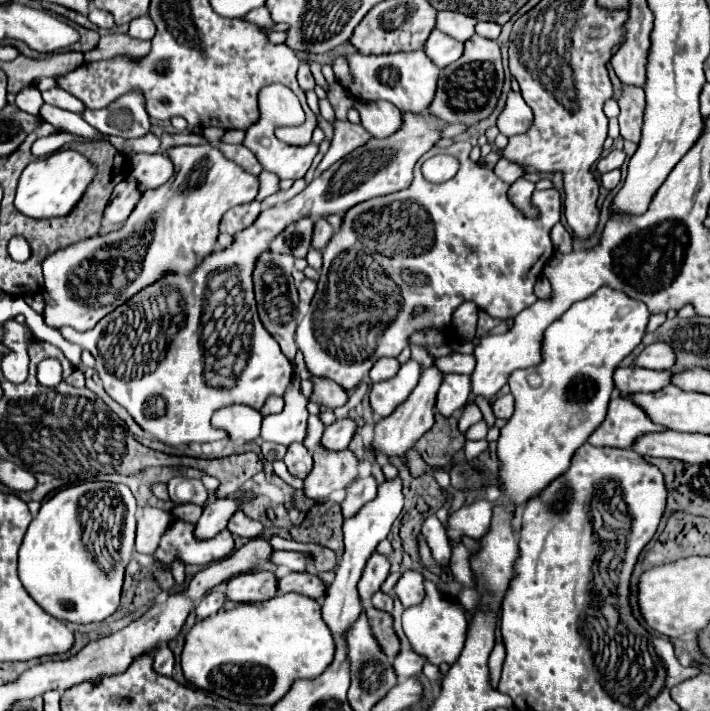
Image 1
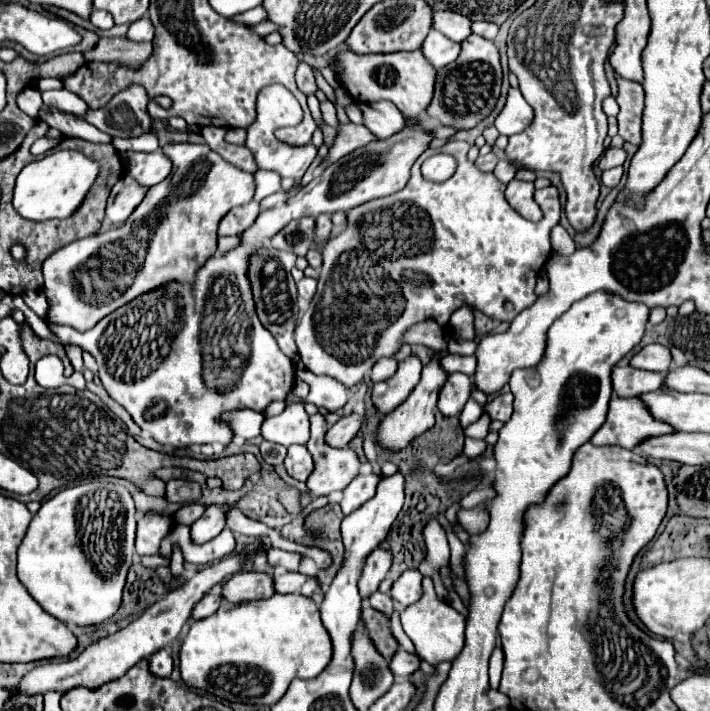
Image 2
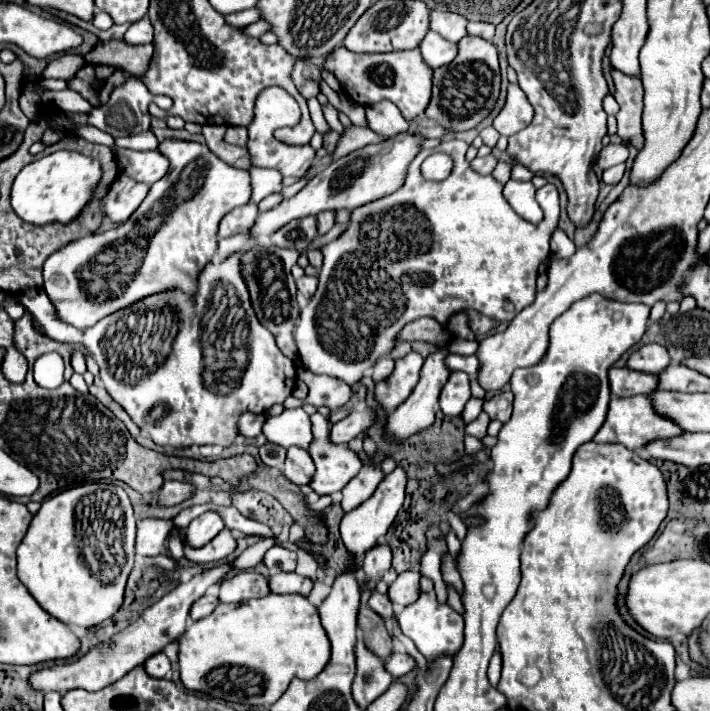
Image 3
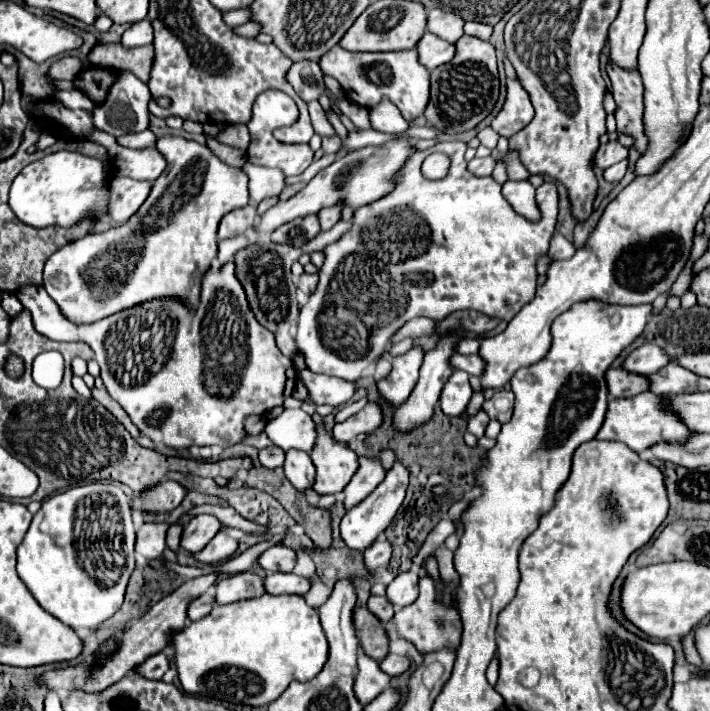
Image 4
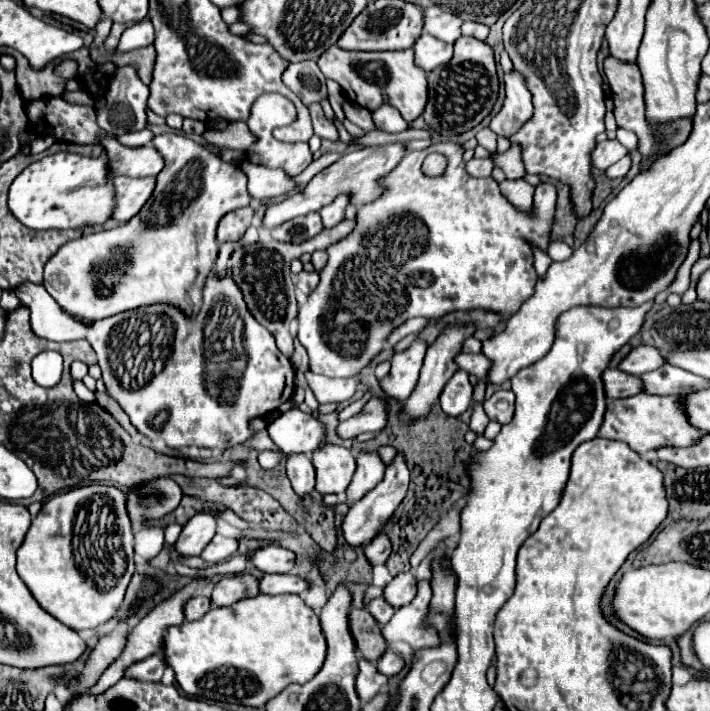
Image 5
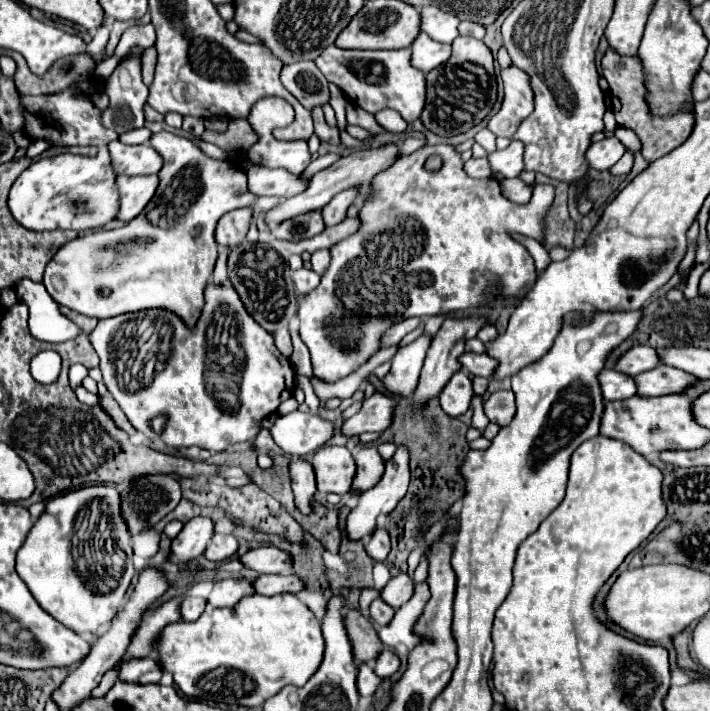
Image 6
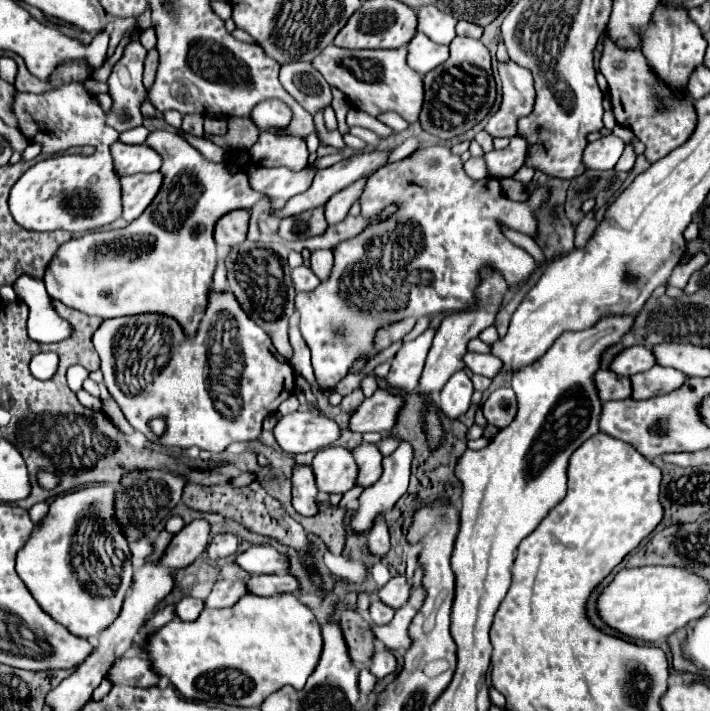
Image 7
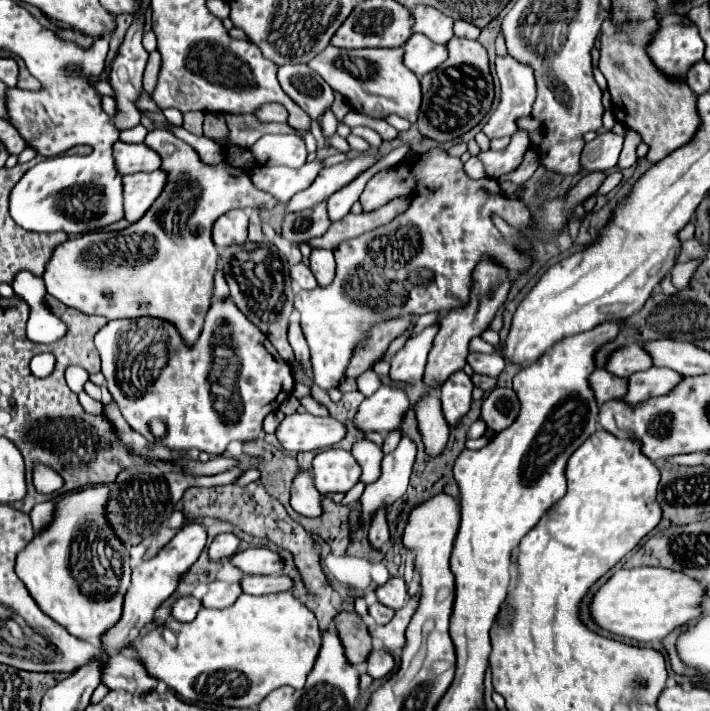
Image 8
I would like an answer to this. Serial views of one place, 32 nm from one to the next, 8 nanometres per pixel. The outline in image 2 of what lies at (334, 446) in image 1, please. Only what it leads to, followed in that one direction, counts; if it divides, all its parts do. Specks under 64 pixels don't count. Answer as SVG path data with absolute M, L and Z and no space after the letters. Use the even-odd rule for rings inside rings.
M352 412L350 416L344 416L340 418L334 426L328 428L326 432L326 442L332 444L334 448L342 448L342 446L348 446L348 442L360 432L360 428L366 424L366 416L364 414L358 414L358 412Z

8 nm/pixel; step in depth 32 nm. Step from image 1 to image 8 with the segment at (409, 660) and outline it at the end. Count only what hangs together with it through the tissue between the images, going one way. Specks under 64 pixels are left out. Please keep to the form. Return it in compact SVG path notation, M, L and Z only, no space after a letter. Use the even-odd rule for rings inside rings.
M372 650L366 660L366 672L372 678L382 678L394 668L394 658L384 650Z

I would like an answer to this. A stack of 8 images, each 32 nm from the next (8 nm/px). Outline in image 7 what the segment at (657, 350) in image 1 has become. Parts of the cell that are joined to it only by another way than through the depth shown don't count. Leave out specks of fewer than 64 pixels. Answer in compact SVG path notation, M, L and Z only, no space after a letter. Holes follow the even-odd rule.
M630 346L624 348L610 364L610 370L614 370L618 376L632 376L644 370L650 370L656 364L652 350L648 350L646 346Z

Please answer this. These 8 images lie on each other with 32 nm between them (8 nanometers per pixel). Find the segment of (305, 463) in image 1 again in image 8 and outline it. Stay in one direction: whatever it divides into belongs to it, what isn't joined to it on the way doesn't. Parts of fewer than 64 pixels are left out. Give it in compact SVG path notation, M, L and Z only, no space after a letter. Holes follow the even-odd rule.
M302 470L294 482L292 482L292 498L290 498L290 506L306 516L306 518L318 518L322 516L324 508L322 508L322 496L320 492L314 488L314 482L310 478L310 474L306 470Z

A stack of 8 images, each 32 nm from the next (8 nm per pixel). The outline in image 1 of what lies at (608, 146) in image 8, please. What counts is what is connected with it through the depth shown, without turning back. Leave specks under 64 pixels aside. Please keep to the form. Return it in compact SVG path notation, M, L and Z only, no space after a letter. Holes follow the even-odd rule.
M610 150L610 152L606 152L600 160L598 160L598 172L600 174L604 174L604 172L608 172L608 170L614 170L614 168L620 168L622 164L624 164L624 158L626 158L626 154L624 154L624 150Z

